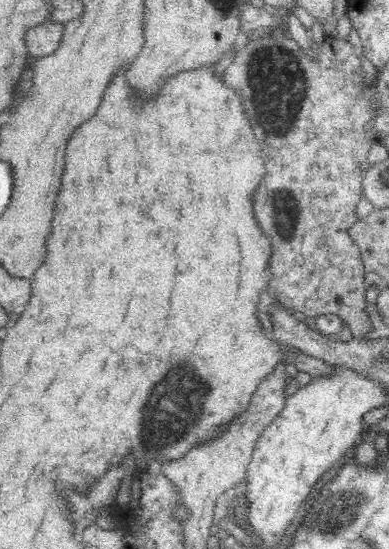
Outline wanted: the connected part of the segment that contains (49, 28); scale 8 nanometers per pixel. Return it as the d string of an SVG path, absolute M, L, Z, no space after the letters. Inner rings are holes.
M52 18L38 24L38 27L30 27L24 35L24 40L31 59L52 55L60 45L62 31L64 31L64 25Z

